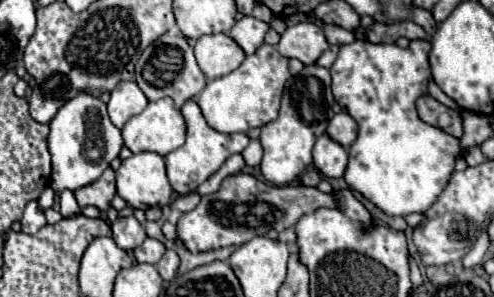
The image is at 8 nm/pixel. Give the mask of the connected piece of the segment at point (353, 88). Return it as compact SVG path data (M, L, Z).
M355 40L353 44L339 48L339 56L331 66L333 96L337 104L347 106L347 112L359 124L359 136L349 148L349 166L345 170L345 180L351 190L363 194L389 216L425 212L449 184L457 156L463 156L459 140L455 136L423 122L415 110L415 100L423 92L427 92L427 82L431 80L427 60L429 48L431 44L427 40L411 40L407 48L399 48L397 44L371 44L367 40Z

